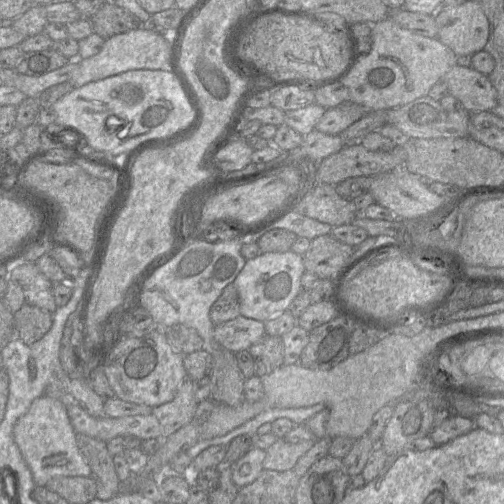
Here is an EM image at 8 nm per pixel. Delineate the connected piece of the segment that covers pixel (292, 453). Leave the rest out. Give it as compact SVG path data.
M296 424L283 438L266 450L264 470L293 470L298 460L314 446L318 439L305 424Z

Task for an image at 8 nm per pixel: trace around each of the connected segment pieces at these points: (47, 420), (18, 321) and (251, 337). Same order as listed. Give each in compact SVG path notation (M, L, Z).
M45 394L36 398L27 413L18 419L13 437L36 486L46 486L55 477L92 476L92 470L78 448L76 435L68 417L66 402Z
M23 305L14 313L15 336L25 344L40 340L51 328L53 313L46 309Z
M241 315L214 328L215 343L232 353L248 350L265 335L264 322Z

